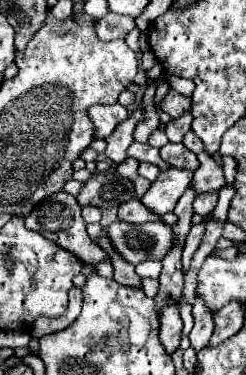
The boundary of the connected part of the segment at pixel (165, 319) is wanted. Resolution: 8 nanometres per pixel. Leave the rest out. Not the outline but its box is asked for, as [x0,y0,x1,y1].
[160,299,182,353]

